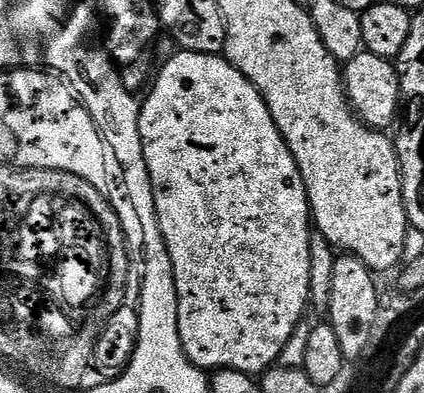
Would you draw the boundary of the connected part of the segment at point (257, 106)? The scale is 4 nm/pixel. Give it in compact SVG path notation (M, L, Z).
M176 50L176 55L164 65L159 71L159 76L154 76L153 82L150 84L149 90L146 92L147 100L143 99L140 106L140 133L141 143L144 146L145 162L148 165L149 177L152 179L153 200L156 202L156 219L160 225L160 231L164 237L164 243L168 247L168 257L172 259L173 277L176 281L177 291L177 325L179 326L179 335L183 351L187 355L187 360L200 369L222 369L225 371L240 371L252 377L259 377L268 369L279 363L279 355L285 349L285 345L289 341L289 337L293 337L293 333L297 329L299 323L304 322L308 313L310 297L310 241L313 234L313 220L311 217L311 206L307 200L307 186L301 177L301 173L297 169L297 161L293 157L293 153L289 149L289 145L283 139L282 133L277 129L277 125L273 121L273 117L269 113L269 109L265 105L265 101L259 96L255 86L244 77L242 73L236 71L230 63L220 61L215 67L215 72L211 75L212 56L202 55L196 51Z

